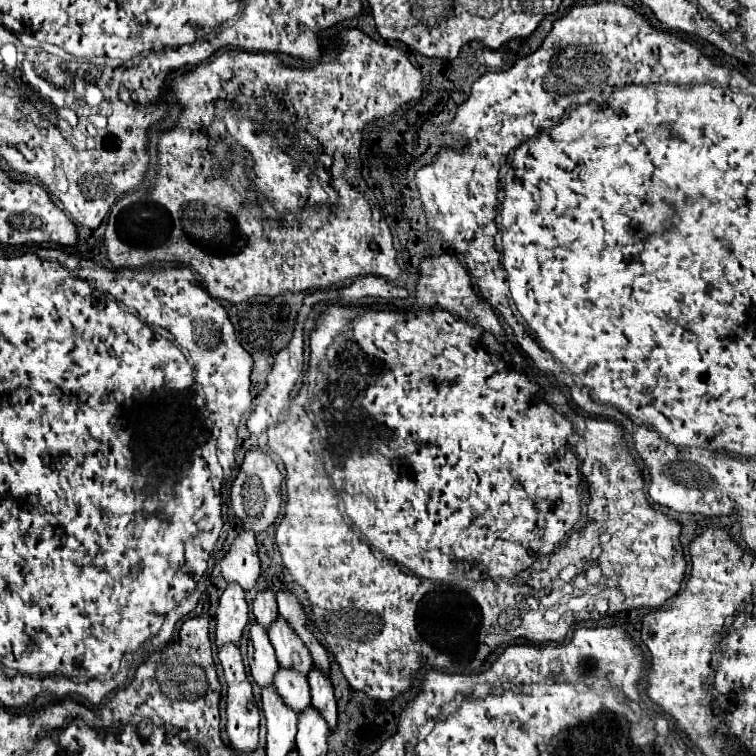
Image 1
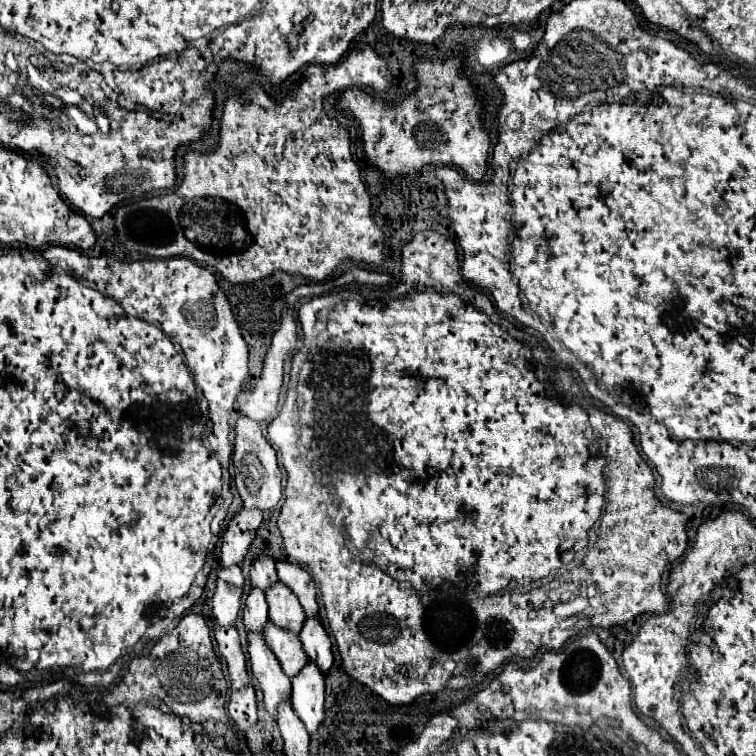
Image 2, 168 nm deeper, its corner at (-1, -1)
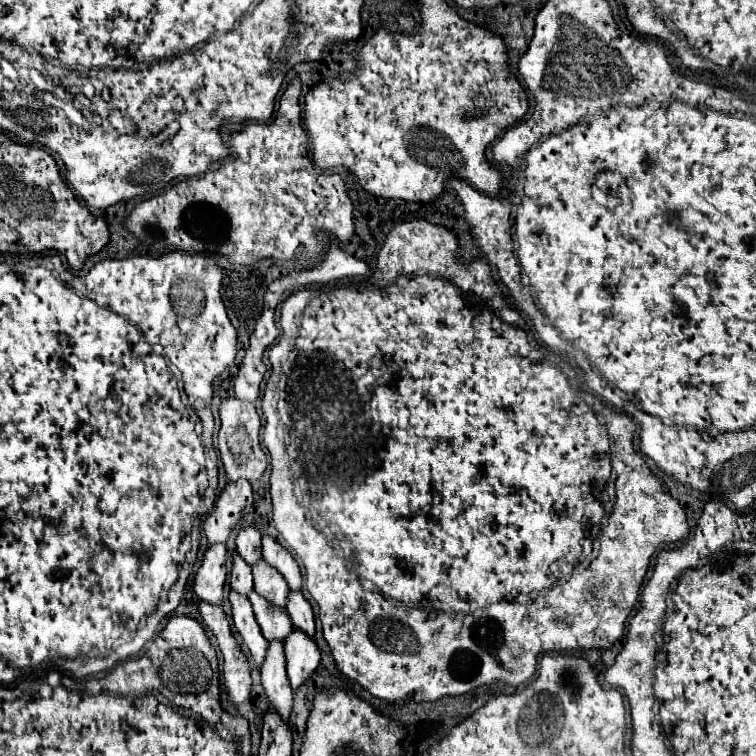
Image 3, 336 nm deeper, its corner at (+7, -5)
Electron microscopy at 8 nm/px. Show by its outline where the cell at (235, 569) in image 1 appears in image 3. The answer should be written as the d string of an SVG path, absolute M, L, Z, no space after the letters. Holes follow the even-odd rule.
M227 481L221 489L213 511L203 521L203 531L209 543L225 543L229 531L243 519L253 505L253 489L249 481Z

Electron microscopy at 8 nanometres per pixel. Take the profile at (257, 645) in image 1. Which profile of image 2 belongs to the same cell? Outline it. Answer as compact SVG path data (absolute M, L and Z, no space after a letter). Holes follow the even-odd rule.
M251 589L249 597L245 601L245 611L243 611L243 623L247 633L257 633L261 635L265 625L267 625L267 603L265 595L259 589Z

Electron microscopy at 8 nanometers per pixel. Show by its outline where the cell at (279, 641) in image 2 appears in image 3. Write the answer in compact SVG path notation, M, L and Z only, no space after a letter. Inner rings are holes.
M255 591L249 593L249 601L253 603L255 619L263 631L265 639L283 641L291 633L293 623L289 621L289 613L285 613L285 609L273 609L273 605L263 601L263 597Z

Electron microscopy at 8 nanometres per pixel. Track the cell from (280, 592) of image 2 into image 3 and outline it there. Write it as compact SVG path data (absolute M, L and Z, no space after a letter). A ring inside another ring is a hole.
M265 559L257 561L251 565L253 569L253 581L255 581L255 591L263 595L267 601L285 607L285 599L289 593L289 587L285 585L285 579L277 569L273 569Z

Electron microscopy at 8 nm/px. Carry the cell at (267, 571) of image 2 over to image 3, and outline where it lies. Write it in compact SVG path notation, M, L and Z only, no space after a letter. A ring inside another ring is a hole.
M243 527L237 535L237 553L253 565L261 557L261 533L255 527Z

